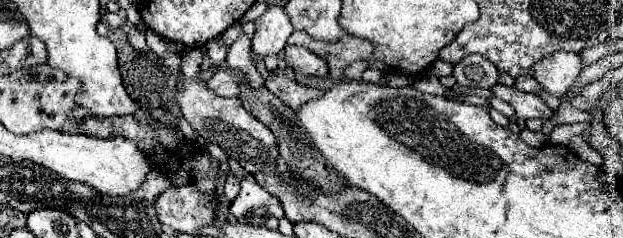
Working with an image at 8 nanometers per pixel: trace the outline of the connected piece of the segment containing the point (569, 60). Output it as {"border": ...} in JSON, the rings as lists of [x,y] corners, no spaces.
{"border":[[[553,52],[543,60],[533,64],[531,76],[549,94],[561,98],[575,84],[579,72],[583,70],[581,58],[575,52]]]}

